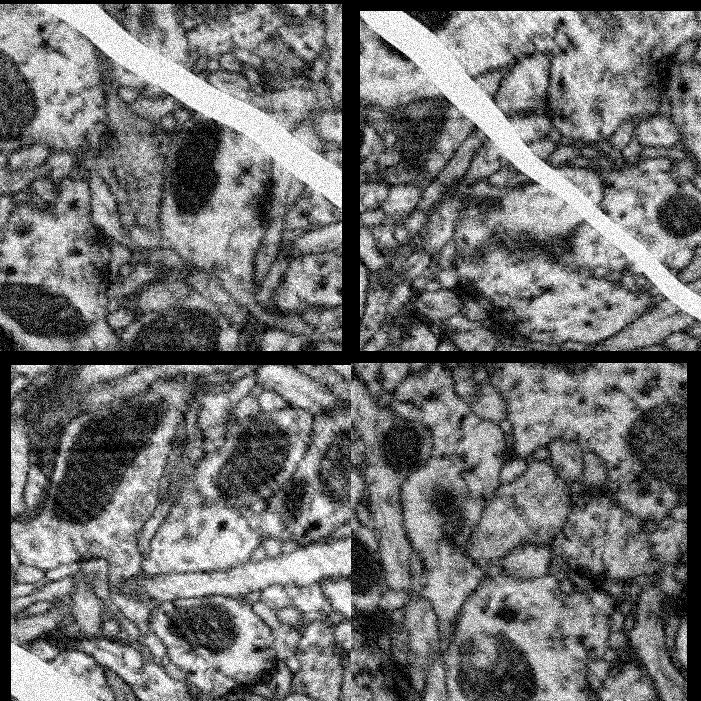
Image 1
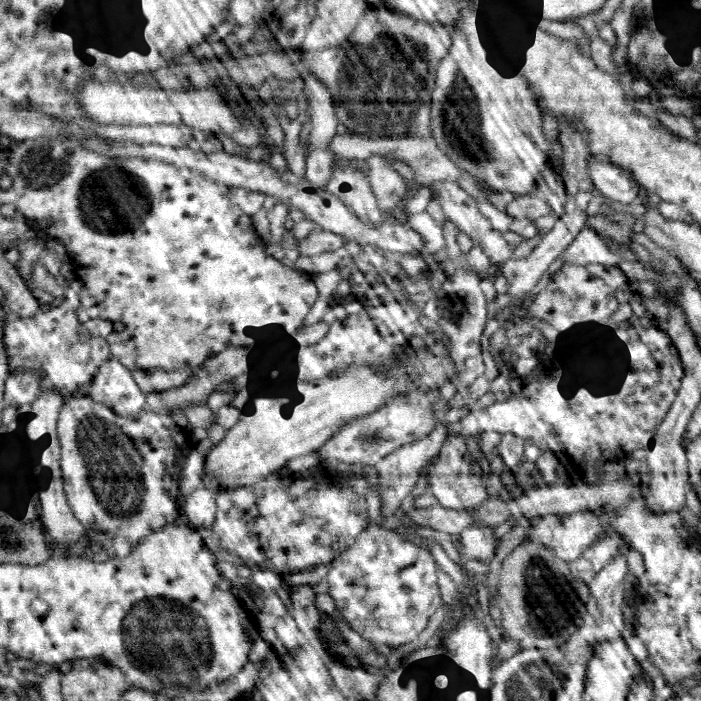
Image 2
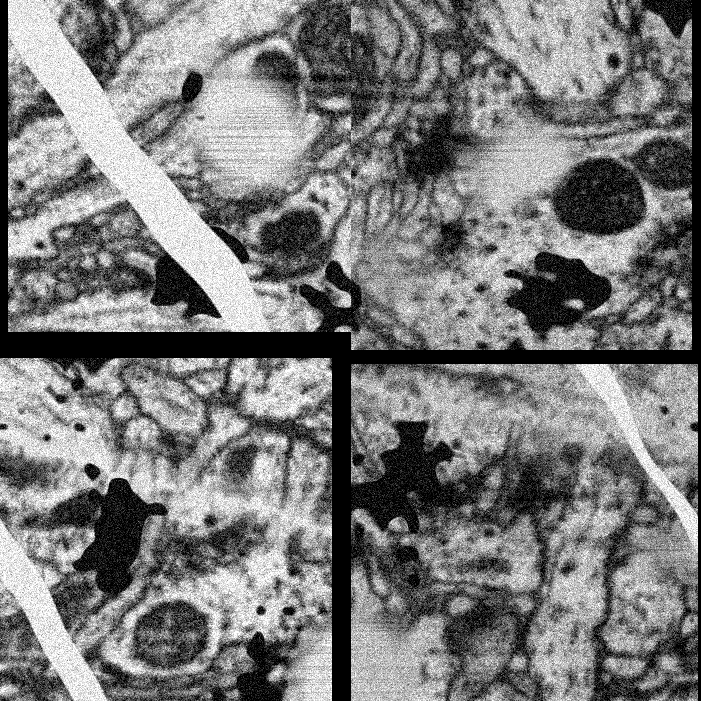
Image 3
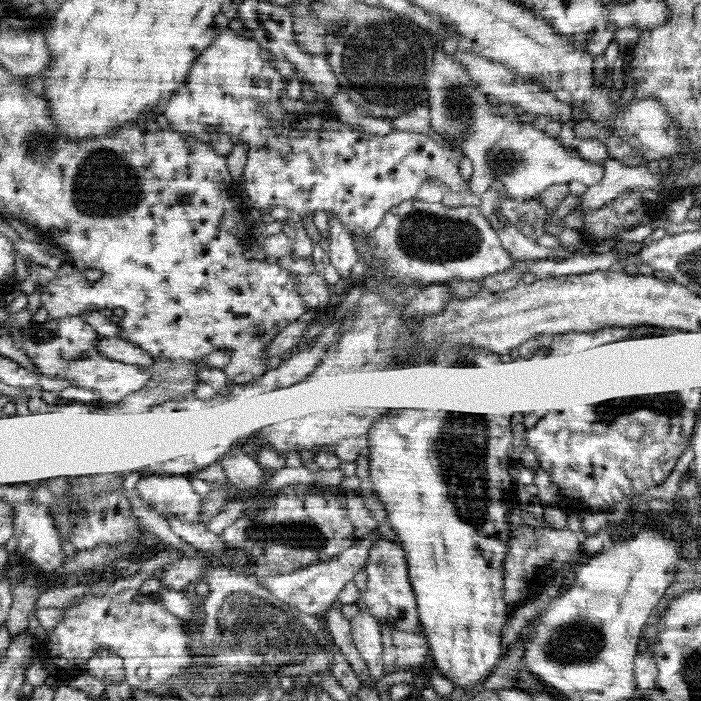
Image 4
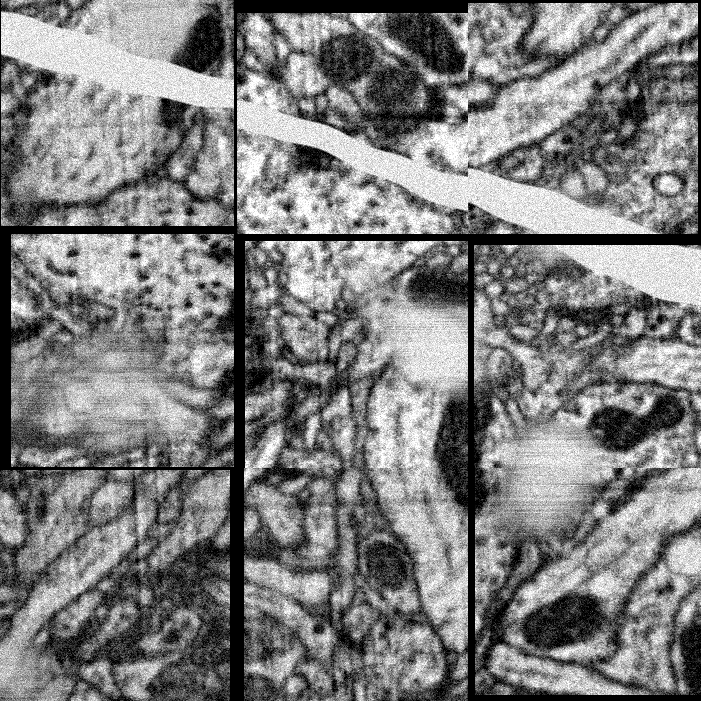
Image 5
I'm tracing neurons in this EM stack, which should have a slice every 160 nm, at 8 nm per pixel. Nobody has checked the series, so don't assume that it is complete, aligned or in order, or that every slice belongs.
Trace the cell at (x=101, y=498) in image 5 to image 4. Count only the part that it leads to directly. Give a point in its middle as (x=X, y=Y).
(x=173, y=495)

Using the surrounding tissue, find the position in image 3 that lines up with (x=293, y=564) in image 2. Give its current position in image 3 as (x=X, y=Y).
(x=44, y=560)

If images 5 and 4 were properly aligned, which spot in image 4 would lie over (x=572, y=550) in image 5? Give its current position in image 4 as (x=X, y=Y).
(x=573, y=572)

